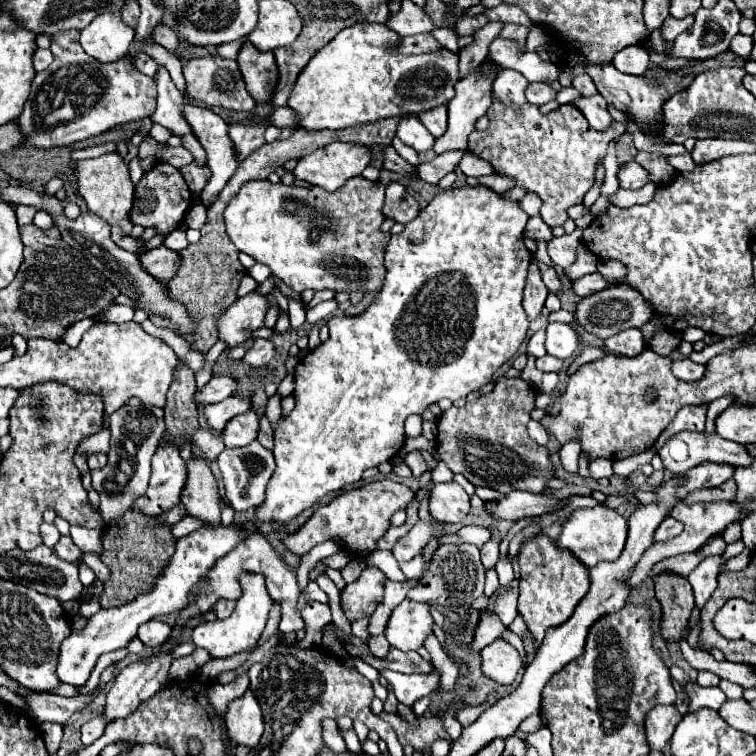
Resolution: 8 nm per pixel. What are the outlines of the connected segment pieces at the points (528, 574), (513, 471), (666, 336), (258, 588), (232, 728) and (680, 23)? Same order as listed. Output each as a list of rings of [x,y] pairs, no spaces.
[[[544,535],[530,537],[522,543],[522,553],[518,557],[520,563],[520,597],[518,597],[518,613],[528,625],[532,637],[540,645],[546,629],[558,627],[568,621],[580,599],[590,589],[588,569],[574,559],[572,553],[558,549],[552,539]]]
[[[500,377],[492,393],[466,403],[462,409],[450,407],[444,411],[436,437],[442,461],[452,473],[464,475],[474,487],[490,487],[502,495],[516,489],[540,493],[552,479],[554,469],[548,451],[534,443],[526,433],[530,411],[534,409],[534,397],[536,391],[520,377]]]
[[[662,329],[652,339],[652,351],[656,351],[658,355],[664,355],[664,357],[668,357],[674,349],[678,349],[678,345],[680,345],[680,339]]]
[[[244,573],[240,577],[240,585],[242,585],[242,597],[238,599],[236,609],[228,619],[224,619],[224,621],[206,621],[206,623],[196,625],[194,631],[192,631],[192,641],[196,643],[196,647],[204,647],[210,653],[212,659],[252,651],[256,647],[264,627],[266,627],[268,611],[272,607],[272,599],[270,599],[268,591],[264,589],[264,577]]]
[[[250,689],[228,705],[226,727],[230,737],[238,745],[246,745],[252,749],[260,741],[264,731],[264,717],[260,711],[260,703],[256,703],[256,697]]]
[[[668,17],[662,25],[662,39],[664,41],[674,41],[678,37],[678,33],[686,31],[690,25],[692,25],[692,17],[688,19],[674,19],[674,17]]]

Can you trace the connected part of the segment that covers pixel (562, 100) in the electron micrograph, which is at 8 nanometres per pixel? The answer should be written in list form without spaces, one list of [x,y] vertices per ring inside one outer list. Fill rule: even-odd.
[[[570,86],[563,87],[559,92],[557,92],[555,100],[559,105],[563,105],[579,97],[581,97],[581,93],[573,86]]]

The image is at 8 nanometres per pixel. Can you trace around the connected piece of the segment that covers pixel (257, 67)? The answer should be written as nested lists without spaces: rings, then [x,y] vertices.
[[[246,39],[236,57],[240,73],[246,83],[246,91],[256,103],[268,103],[272,99],[278,71],[272,53],[262,53]]]

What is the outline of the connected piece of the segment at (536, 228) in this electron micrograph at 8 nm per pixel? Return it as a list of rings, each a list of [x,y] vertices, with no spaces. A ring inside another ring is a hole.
[[[530,217],[524,231],[526,231],[526,237],[530,237],[530,239],[544,239],[544,241],[552,239],[550,227],[546,227],[540,217]]]

